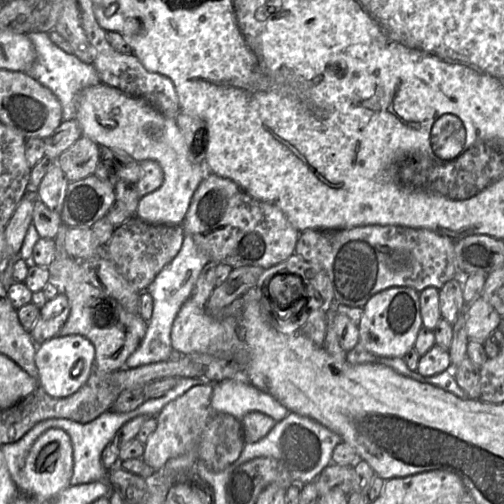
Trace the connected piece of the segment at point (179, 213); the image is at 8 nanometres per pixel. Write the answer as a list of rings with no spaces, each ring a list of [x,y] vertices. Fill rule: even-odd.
[[[104,83],[82,90],[75,119],[82,134],[100,147],[121,150],[138,162],[153,160],[161,166],[163,183],[157,190],[140,197],[138,218],[152,224],[183,223],[193,194],[207,172],[205,165],[190,154],[176,119],[168,118],[146,102]]]

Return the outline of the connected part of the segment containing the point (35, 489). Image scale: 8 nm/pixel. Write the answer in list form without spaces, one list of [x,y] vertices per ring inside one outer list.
[[[60,428],[44,431],[32,444],[20,473],[19,494],[48,500],[69,487],[73,473],[73,448],[69,435]]]

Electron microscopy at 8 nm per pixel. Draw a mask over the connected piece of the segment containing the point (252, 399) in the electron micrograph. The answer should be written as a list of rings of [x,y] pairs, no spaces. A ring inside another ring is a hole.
[[[243,374],[242,377],[236,379],[225,379],[213,383],[211,407],[214,412],[230,414],[239,421],[249,412],[263,413],[277,422],[284,419],[290,413],[285,406],[270,394],[260,391],[247,382]]]

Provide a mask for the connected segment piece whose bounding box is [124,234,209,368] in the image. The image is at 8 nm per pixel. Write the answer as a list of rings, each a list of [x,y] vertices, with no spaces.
[[[184,234],[180,251],[166,265],[147,288],[153,299],[152,316],[147,323],[144,338],[137,349],[127,358],[124,368],[136,368],[142,365],[167,361],[172,355],[171,330],[173,322],[182,305],[191,297],[198,276],[208,262],[208,258],[196,246],[194,240]]]

